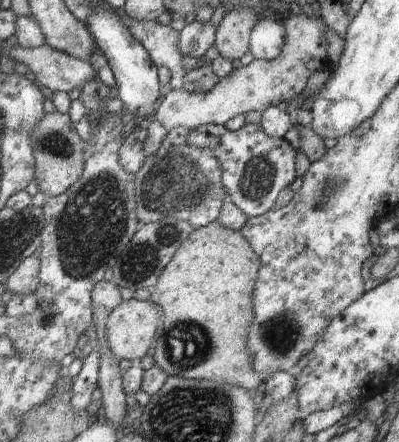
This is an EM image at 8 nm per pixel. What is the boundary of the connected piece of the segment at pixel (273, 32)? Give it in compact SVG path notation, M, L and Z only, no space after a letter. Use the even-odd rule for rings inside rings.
M259 19L249 36L254 60L274 60L284 46L284 25L278 19Z

